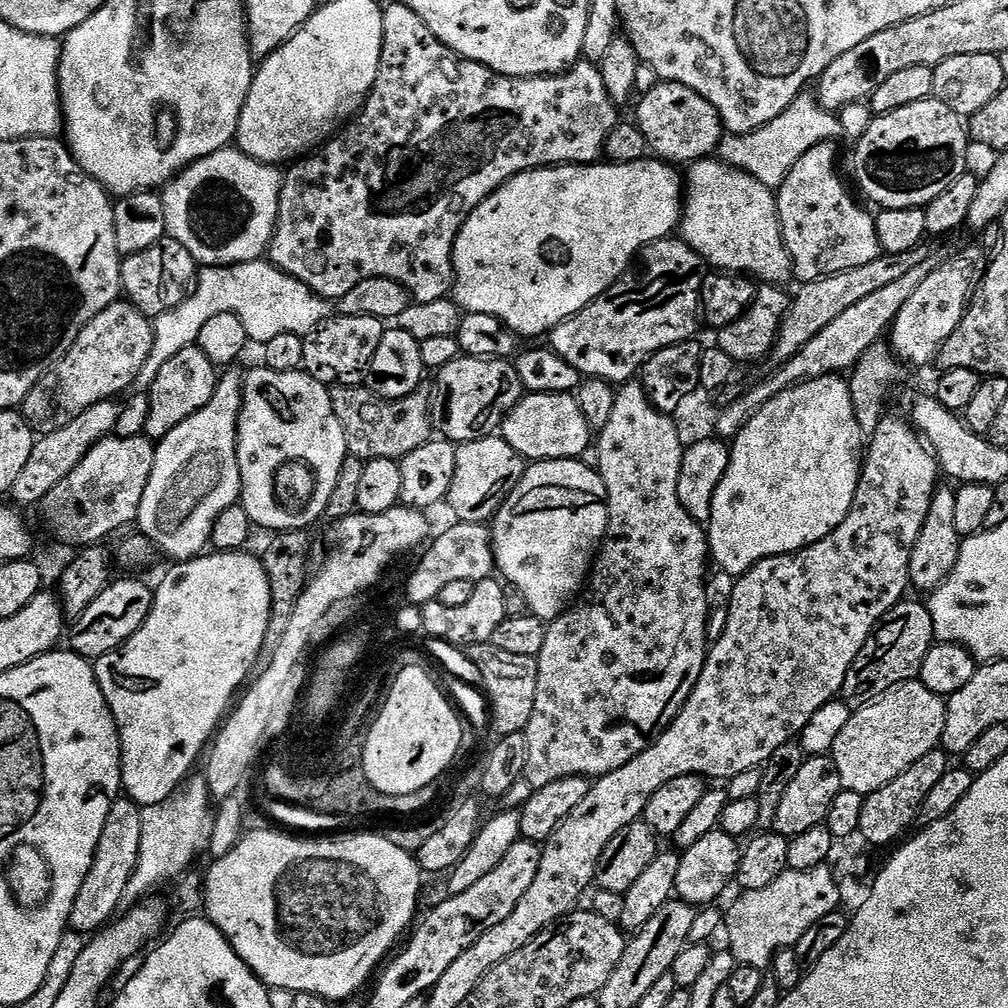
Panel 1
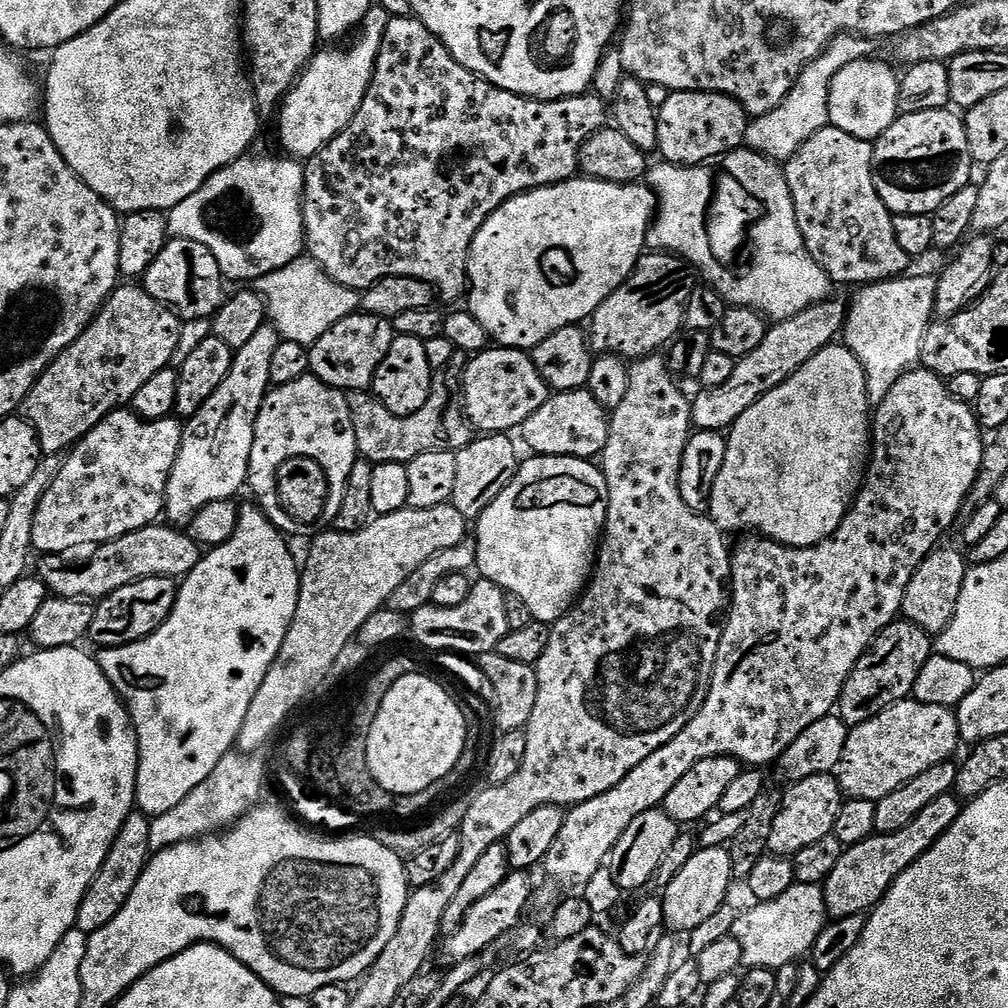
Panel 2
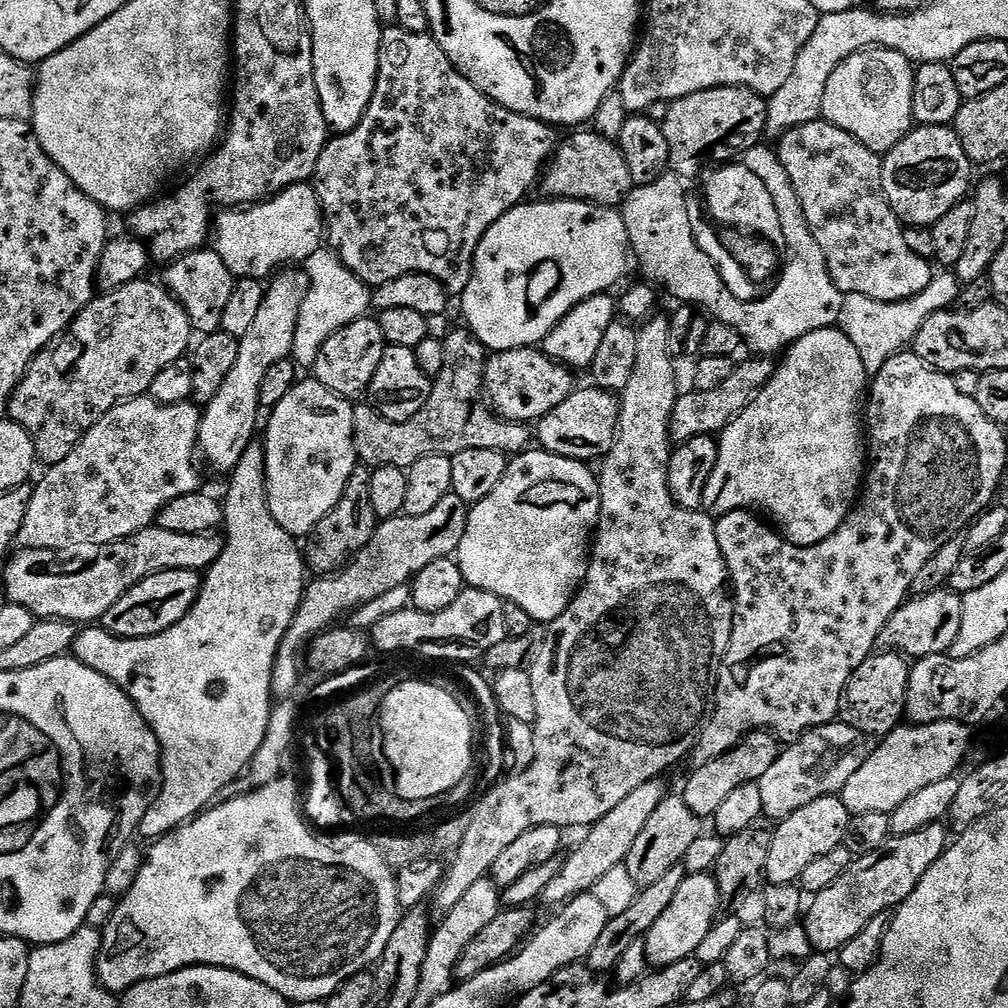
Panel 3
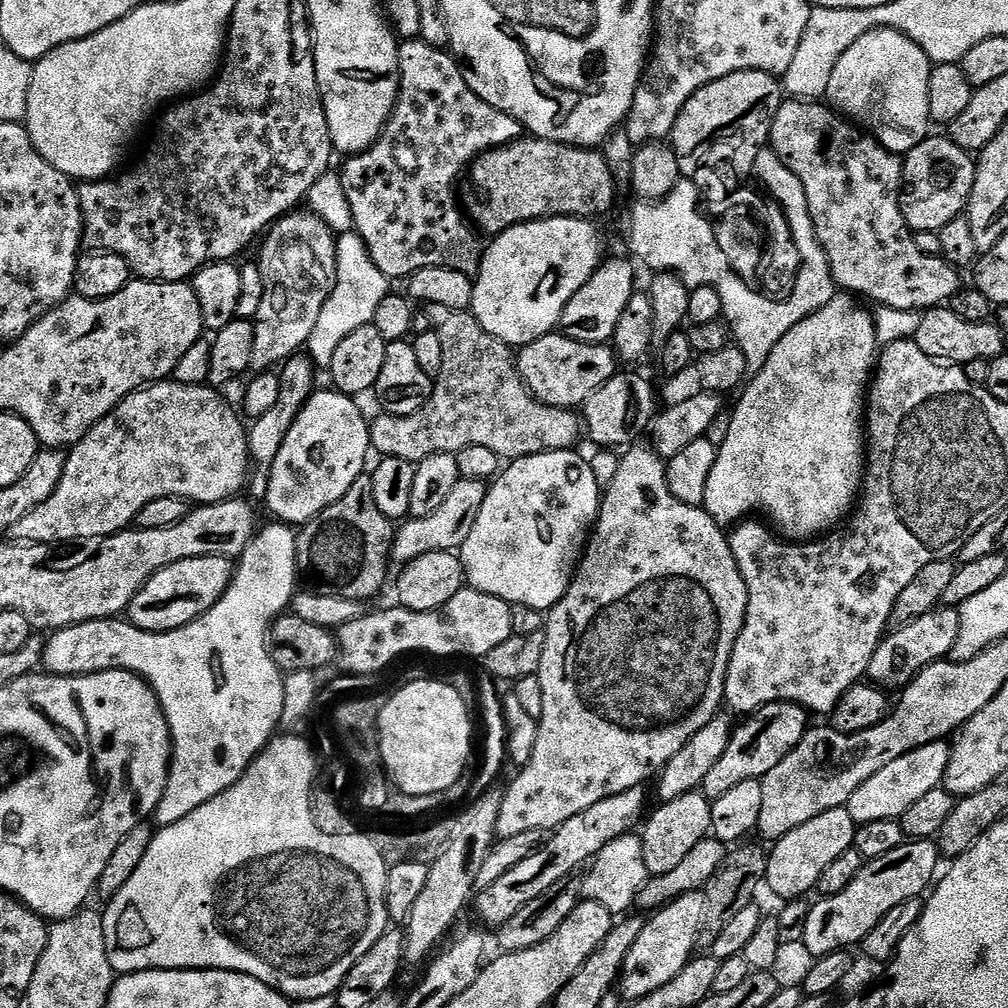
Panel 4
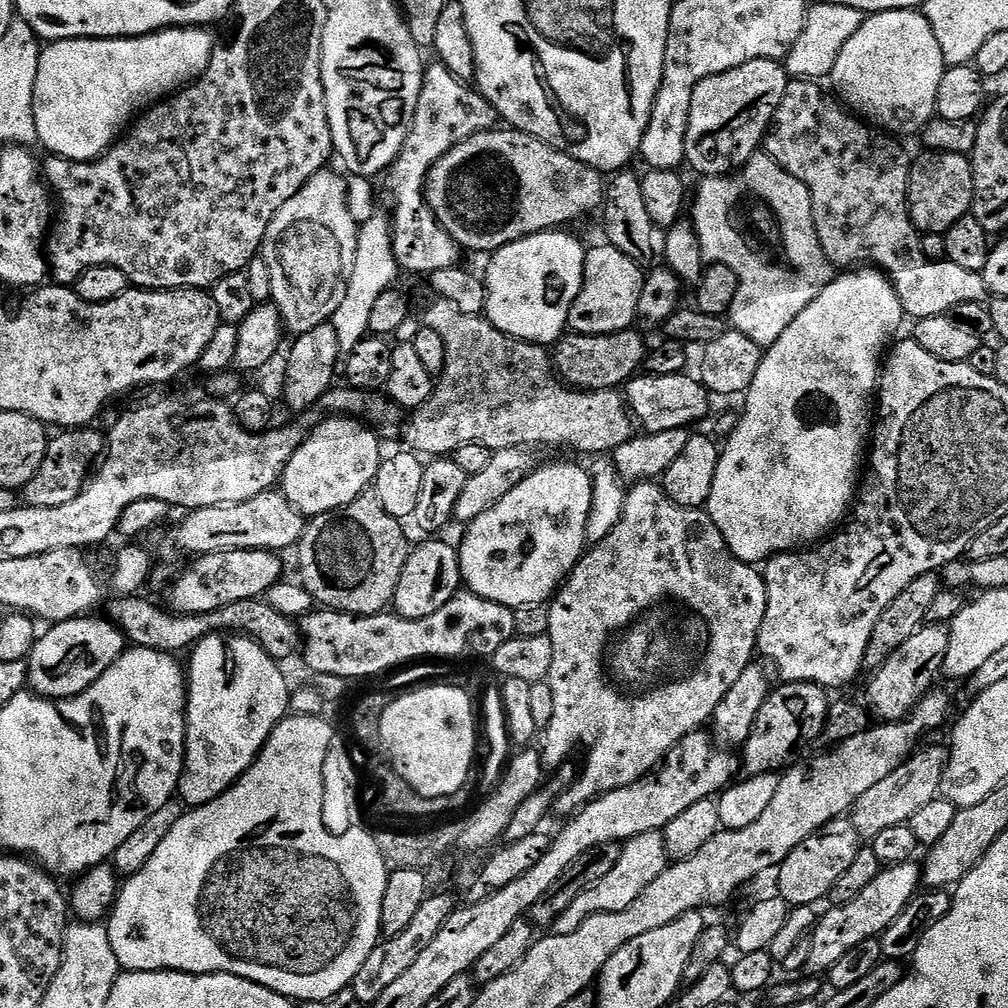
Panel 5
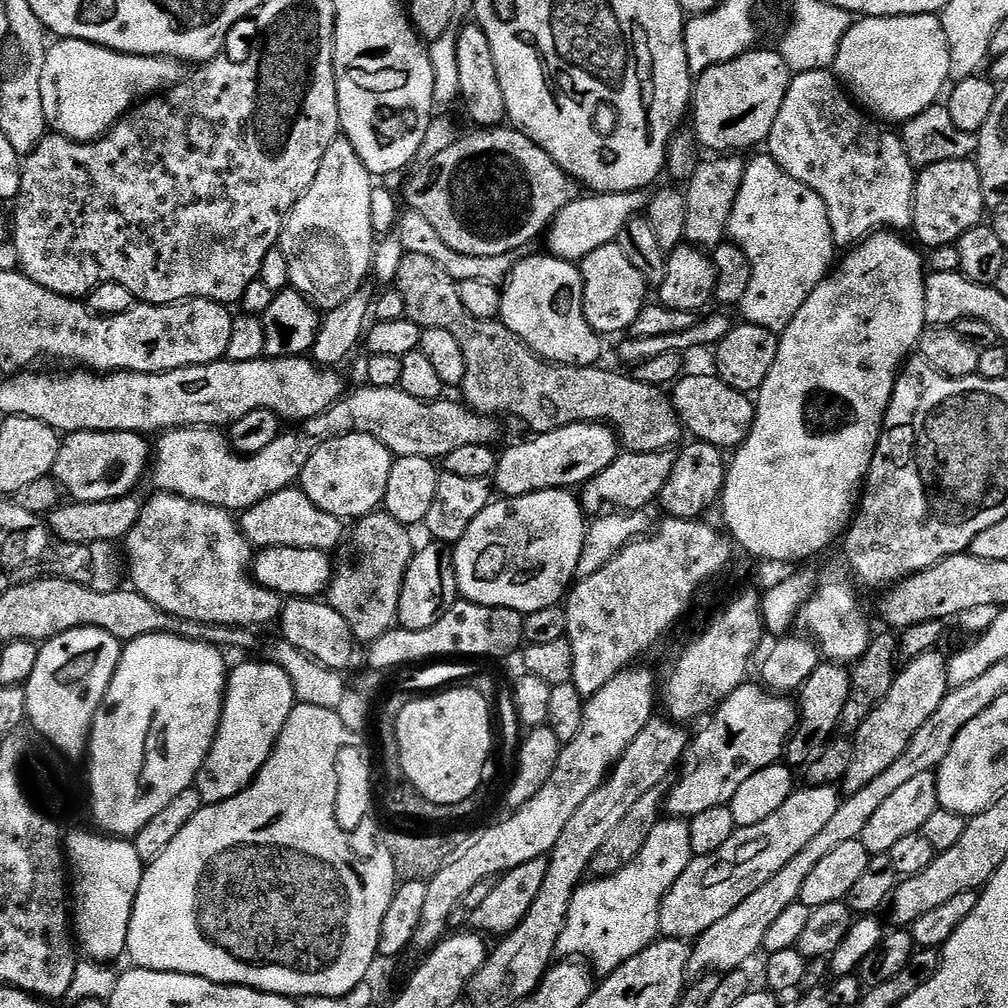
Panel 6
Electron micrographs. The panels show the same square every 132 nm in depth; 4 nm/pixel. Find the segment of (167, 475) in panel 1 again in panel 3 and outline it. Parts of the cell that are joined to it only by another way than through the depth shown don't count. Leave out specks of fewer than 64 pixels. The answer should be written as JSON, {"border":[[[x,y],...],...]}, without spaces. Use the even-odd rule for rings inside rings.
{"border":[[[290,270],[271,277],[272,285],[267,285],[255,321],[251,323],[250,330],[239,339],[238,362],[234,362],[234,370],[230,370],[226,382],[222,382],[222,390],[218,390],[218,394],[214,394],[214,398],[202,408],[199,447],[203,455],[205,452],[212,459],[213,466],[224,474],[231,473],[232,468],[238,466],[246,446],[254,443],[255,436],[252,435],[256,432],[256,419],[262,413],[259,390],[262,389],[262,380],[267,370],[276,362],[287,360],[293,355],[294,334],[306,288],[299,271],[286,271]]]}

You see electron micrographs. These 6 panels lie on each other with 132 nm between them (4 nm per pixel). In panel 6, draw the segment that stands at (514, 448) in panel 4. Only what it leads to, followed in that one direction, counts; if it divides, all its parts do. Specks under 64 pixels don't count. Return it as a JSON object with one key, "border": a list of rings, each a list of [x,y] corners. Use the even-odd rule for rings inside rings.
{"border":[[[405,254],[398,266],[394,288],[402,294],[407,319],[412,320],[422,330],[447,330],[458,340],[462,358],[466,360],[465,374],[458,385],[458,391],[464,395],[461,396],[463,403],[472,411],[493,418],[513,416],[514,419],[521,420],[532,434],[558,430],[562,426],[578,423],[603,424],[611,429],[624,452],[663,452],[671,449],[671,444],[681,443],[682,426],[672,409],[669,397],[661,389],[646,382],[638,382],[635,375],[623,376],[620,372],[611,372],[608,368],[600,368],[601,366],[553,364],[540,359],[499,319],[479,320],[471,316],[466,306],[458,302],[456,284],[449,279],[444,268],[436,266],[433,259],[421,254]]]}

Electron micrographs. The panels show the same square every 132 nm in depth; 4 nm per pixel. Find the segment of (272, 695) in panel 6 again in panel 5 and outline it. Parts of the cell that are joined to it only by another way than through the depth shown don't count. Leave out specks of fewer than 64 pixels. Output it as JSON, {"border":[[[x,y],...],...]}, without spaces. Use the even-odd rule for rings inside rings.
{"border":[[[217,634],[208,636],[200,641],[195,648],[191,649],[190,655],[186,660],[186,679],[188,682],[188,729],[186,730],[186,750],[184,751],[184,772],[180,775],[179,791],[183,792],[200,792],[198,798],[200,804],[209,804],[211,800],[217,800],[223,792],[227,792],[245,772],[248,767],[256,761],[260,755],[264,744],[270,738],[270,734],[276,727],[280,725],[280,721],[290,712],[290,687],[288,688],[288,680],[284,677],[284,672],[279,663],[270,658],[270,654],[266,654],[266,650],[262,650],[262,646],[258,646],[255,640],[249,636],[239,634]]]}

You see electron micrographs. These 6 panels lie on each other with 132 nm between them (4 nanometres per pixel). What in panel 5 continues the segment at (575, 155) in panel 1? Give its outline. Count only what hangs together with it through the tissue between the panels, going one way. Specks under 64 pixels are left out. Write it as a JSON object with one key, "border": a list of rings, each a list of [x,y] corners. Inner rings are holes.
{"border":[[[433,62],[427,65],[424,74],[424,86],[422,94],[418,100],[418,110],[416,111],[412,129],[408,132],[408,138],[404,143],[398,158],[388,169],[386,179],[388,179],[388,192],[392,195],[392,212],[390,211],[390,223],[392,225],[392,245],[396,255],[397,265],[408,272],[417,272],[418,275],[427,277],[438,270],[457,267],[461,263],[460,255],[462,249],[460,245],[450,238],[450,234],[438,222],[434,210],[428,204],[428,175],[432,173],[432,168],[444,157],[454,146],[466,142],[479,132],[491,132],[497,127],[498,117],[494,106],[489,100],[480,95],[475,87],[469,86],[465,81],[459,80],[446,65]]]}

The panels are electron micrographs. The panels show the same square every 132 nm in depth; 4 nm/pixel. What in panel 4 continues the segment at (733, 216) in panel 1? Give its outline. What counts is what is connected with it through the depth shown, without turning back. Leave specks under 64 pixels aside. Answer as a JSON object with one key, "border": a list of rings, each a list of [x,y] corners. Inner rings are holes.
{"border":[[[766,146],[758,154],[754,172],[758,180],[768,180],[766,188],[772,188],[774,199],[782,202],[782,210],[786,210],[789,230],[793,232],[794,241],[800,241],[800,250],[806,262],[803,276],[800,277],[799,288],[797,288],[796,294],[792,297],[792,301],[786,305],[767,304],[767,301],[760,300],[758,296],[750,295],[738,280],[731,278],[730,270],[720,267],[724,258],[717,255],[715,244],[712,240],[714,233],[709,232],[709,227],[713,224],[713,221],[709,217],[700,216],[700,199],[702,199],[702,193],[696,187],[693,180],[679,179],[674,188],[666,194],[664,200],[656,200],[652,203],[634,203],[632,217],[628,220],[628,240],[632,243],[633,252],[631,255],[637,261],[640,259],[646,267],[652,268],[651,271],[653,273],[676,273],[676,275],[683,278],[684,285],[689,290],[701,288],[702,286],[710,286],[718,290],[718,298],[722,298],[723,319],[731,331],[735,347],[740,348],[742,354],[746,354],[746,366],[748,367],[749,373],[752,374],[760,372],[762,366],[766,366],[766,358],[770,358],[774,346],[778,346],[778,342],[782,342],[782,338],[786,338],[786,334],[790,330],[794,330],[794,326],[798,326],[798,322],[802,322],[810,314],[822,310],[822,306],[826,306],[838,295],[838,285],[832,276],[830,262],[818,242],[816,231],[814,230],[814,222],[810,218],[810,206],[806,202],[806,190],[802,186],[802,182],[798,182],[798,177],[794,175],[794,170],[790,170],[786,166],[786,162],[782,162],[782,158],[778,158],[778,154],[773,148]]]}

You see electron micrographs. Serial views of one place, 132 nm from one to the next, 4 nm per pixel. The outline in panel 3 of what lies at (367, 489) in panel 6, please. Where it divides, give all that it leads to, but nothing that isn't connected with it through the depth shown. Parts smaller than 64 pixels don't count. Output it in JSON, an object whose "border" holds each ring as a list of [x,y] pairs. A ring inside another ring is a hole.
{"border":[[[314,378],[307,379],[308,380],[301,379],[299,382],[295,383],[286,396],[271,409],[270,414],[272,414],[272,417],[268,420],[268,440],[266,439],[266,443],[264,444],[266,494],[268,495],[270,514],[274,514],[278,526],[282,526],[282,530],[286,530],[291,536],[297,538],[307,537],[309,533],[311,533],[312,528],[318,526],[318,522],[322,522],[322,518],[326,518],[326,514],[330,514],[330,510],[334,510],[334,506],[338,506],[338,502],[346,490],[346,482],[350,482],[350,474],[354,474],[354,470],[358,466],[358,457],[356,455],[356,447],[354,446],[353,401],[339,396],[338,394],[334,394],[330,390],[326,390],[326,386],[322,386],[322,382],[318,382]]]}

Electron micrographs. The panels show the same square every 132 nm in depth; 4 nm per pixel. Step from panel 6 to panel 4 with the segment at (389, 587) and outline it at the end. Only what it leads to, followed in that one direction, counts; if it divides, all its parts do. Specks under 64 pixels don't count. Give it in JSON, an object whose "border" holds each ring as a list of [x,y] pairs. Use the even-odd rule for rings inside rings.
{"border":[[[365,474],[346,490],[346,494],[334,506],[322,510],[309,524],[299,529],[296,537],[296,563],[299,571],[309,580],[313,589],[328,592],[338,598],[350,598],[361,602],[369,602],[384,588],[388,580],[388,564],[392,560],[392,542],[394,524],[378,510],[378,502],[374,502],[372,477]]]}

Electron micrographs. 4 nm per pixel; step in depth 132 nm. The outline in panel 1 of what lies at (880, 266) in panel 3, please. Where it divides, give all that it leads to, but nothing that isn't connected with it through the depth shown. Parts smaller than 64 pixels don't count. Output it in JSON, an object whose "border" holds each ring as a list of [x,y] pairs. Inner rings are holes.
{"border":[[[835,143],[819,144],[814,150],[806,150],[798,162],[794,162],[794,170],[786,174],[775,193],[776,209],[780,219],[780,229],[786,250],[792,259],[792,271],[800,282],[820,280],[823,276],[842,274],[846,270],[854,270],[858,266],[870,266],[881,256],[880,243],[876,233],[876,218],[852,197],[846,181],[840,177],[840,164],[836,161]]]}

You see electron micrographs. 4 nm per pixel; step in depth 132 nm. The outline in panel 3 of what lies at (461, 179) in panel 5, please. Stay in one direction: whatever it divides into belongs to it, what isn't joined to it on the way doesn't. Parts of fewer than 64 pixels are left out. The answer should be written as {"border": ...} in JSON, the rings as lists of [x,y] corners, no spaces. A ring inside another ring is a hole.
{"border":[[[576,130],[573,136],[559,141],[558,147],[551,160],[546,165],[542,176],[543,195],[548,198],[562,200],[586,200],[590,204],[600,204],[603,208],[619,209],[628,195],[632,193],[633,183],[629,166],[623,156],[623,150],[615,140],[607,140],[595,130]]]}

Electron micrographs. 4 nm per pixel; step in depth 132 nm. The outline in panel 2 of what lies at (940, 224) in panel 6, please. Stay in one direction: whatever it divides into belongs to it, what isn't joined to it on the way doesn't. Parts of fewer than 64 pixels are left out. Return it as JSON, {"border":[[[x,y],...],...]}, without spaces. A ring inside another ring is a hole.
{"border":[[[948,108],[938,110],[922,110],[921,112],[906,112],[897,115],[896,120],[872,145],[872,177],[878,198],[888,208],[889,212],[901,216],[902,214],[922,214],[931,216],[950,194],[958,194],[962,186],[966,186],[972,179],[974,165],[972,155],[966,142],[964,121],[955,111]]]}

